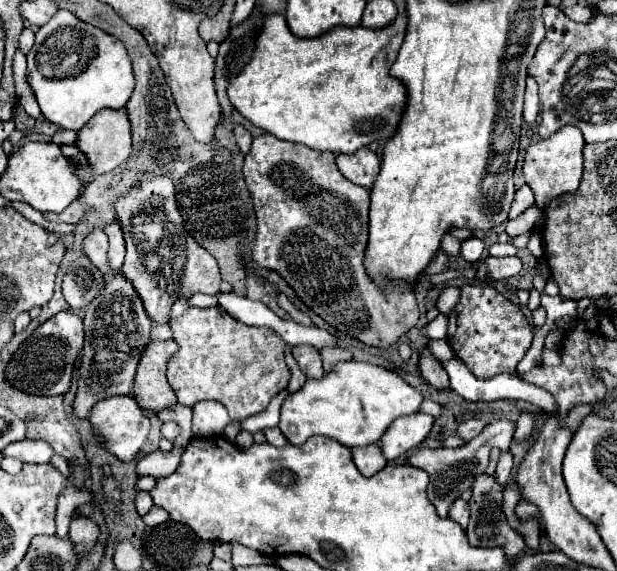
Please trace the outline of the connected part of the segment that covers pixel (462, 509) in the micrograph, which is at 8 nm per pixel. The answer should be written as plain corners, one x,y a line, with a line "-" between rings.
455,499
453,505
451,505
451,509
449,509
449,517
451,517
453,521
457,521
457,523
465,529
467,523
469,523
469,505
467,505
467,501

